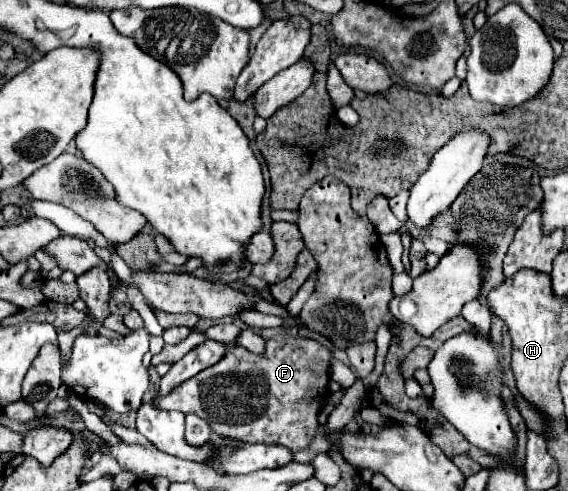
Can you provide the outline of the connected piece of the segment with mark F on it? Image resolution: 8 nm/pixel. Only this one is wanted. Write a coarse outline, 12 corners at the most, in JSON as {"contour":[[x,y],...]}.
{"contour":[[277,334],[157,400],[245,442],[311,446],[331,350]]}

